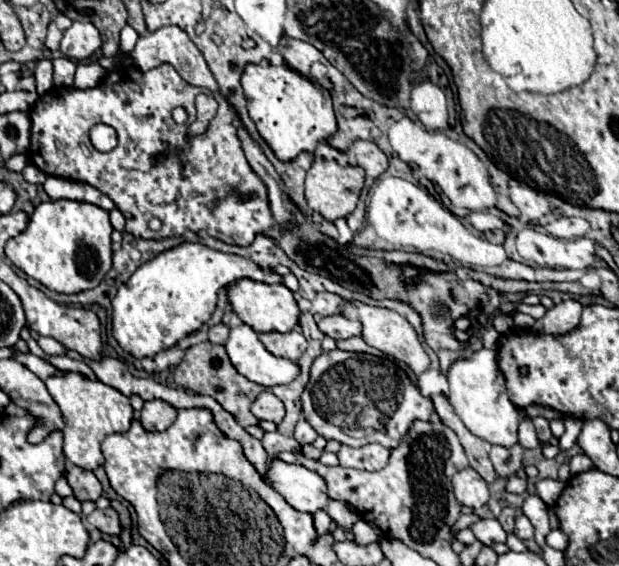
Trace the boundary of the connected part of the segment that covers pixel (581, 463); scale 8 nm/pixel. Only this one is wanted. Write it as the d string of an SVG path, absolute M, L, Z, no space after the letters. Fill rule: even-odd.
M577 454L577 456L573 456L571 462L569 462L571 474L579 474L581 470L589 470L589 466L593 466L593 462L591 462L585 454Z

